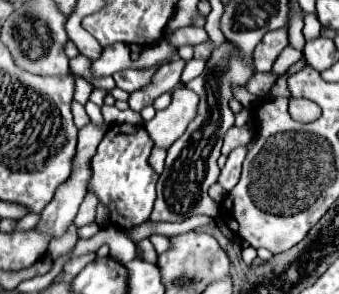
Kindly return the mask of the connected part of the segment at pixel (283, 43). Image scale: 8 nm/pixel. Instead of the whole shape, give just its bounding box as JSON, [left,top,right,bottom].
[253,25,289,71]

